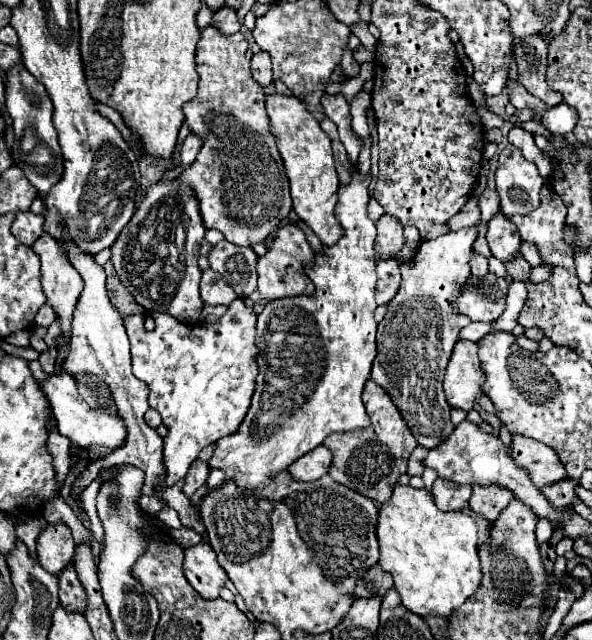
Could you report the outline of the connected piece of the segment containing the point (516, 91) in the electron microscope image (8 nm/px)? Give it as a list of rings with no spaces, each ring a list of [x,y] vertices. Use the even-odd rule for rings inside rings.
[[[513,79],[507,81],[507,91],[509,91],[509,103],[511,103],[515,109],[517,109],[517,105],[527,105],[527,107],[531,107],[531,109],[535,109],[535,111],[539,113],[535,121],[541,121],[543,113],[549,109],[549,107],[545,107],[543,101],[539,101],[539,99],[533,97],[531,93],[527,93],[527,91],[525,91],[517,81],[513,81]]]

